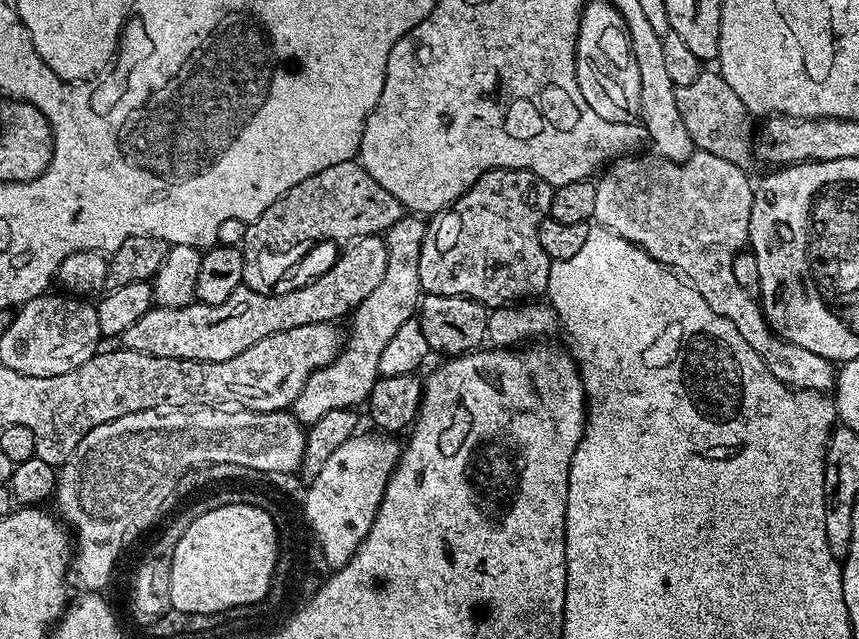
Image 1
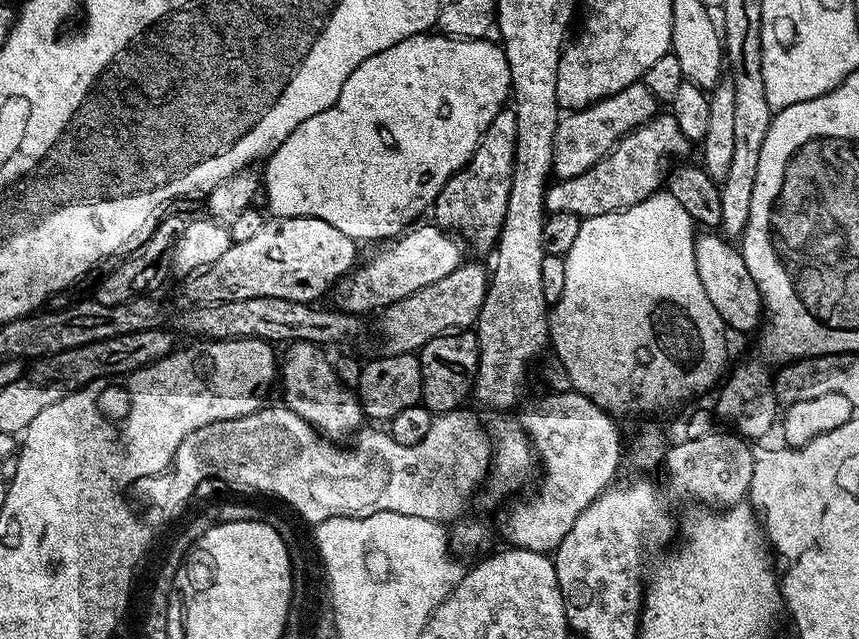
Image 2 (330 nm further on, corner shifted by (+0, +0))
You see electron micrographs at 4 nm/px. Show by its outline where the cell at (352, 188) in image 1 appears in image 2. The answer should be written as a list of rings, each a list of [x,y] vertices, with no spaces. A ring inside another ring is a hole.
[[[277,216],[265,219],[262,230],[254,238],[246,242],[232,244],[218,262],[209,268],[201,268],[183,281],[184,296],[193,305],[221,304],[234,302],[242,298],[286,298],[290,302],[311,304],[319,301],[324,291],[342,276],[352,271],[356,260],[357,241],[352,240],[342,230],[330,226],[330,222],[322,222],[322,218],[313,216]]]

